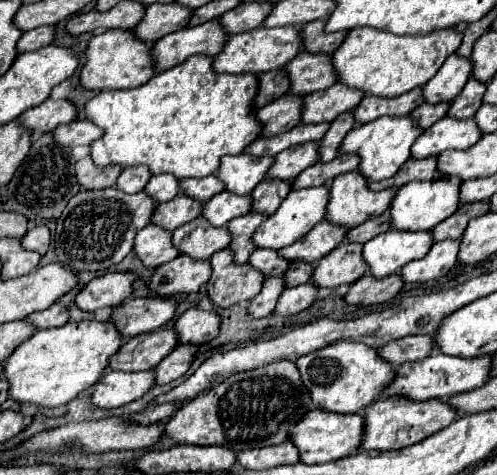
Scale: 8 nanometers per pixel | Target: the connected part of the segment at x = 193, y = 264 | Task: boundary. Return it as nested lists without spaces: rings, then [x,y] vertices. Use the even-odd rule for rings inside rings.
[[[179,254],[175,260],[161,264],[151,278],[151,292],[161,298],[173,294],[197,292],[211,278],[209,260],[193,260],[187,254]]]

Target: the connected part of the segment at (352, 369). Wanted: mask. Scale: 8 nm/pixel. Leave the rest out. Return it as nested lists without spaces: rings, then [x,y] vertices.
[[[337,342],[327,348],[299,356],[295,362],[301,382],[307,388],[313,404],[327,412],[355,414],[365,408],[365,404],[381,398],[381,388],[393,380],[393,366],[381,360],[375,348],[357,342]]]

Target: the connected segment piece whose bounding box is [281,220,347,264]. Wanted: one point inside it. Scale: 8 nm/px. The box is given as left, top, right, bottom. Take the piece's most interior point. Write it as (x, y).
(325, 236)

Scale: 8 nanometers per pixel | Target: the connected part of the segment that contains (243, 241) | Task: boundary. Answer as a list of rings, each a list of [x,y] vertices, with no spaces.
[[[249,212],[241,218],[235,218],[233,222],[229,222],[229,230],[231,230],[231,248],[235,252],[235,260],[239,264],[245,264],[251,256],[253,250],[257,250],[255,242],[253,242],[253,232],[259,228],[259,224],[267,218],[267,214],[261,212]]]

